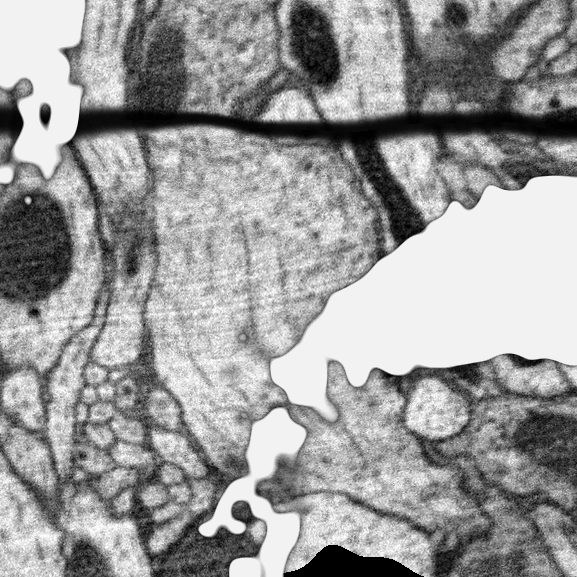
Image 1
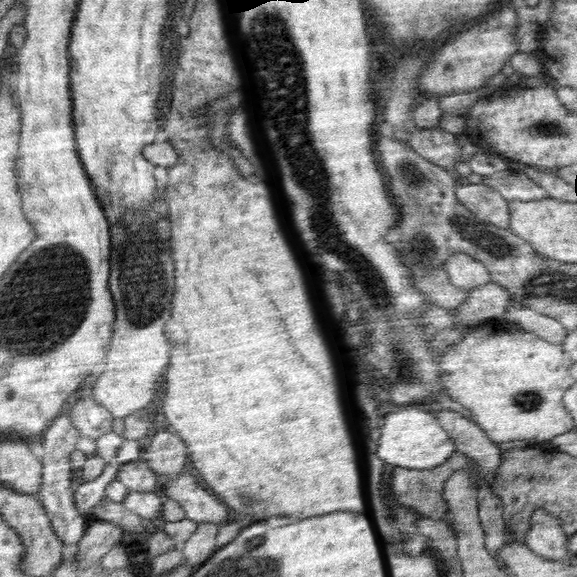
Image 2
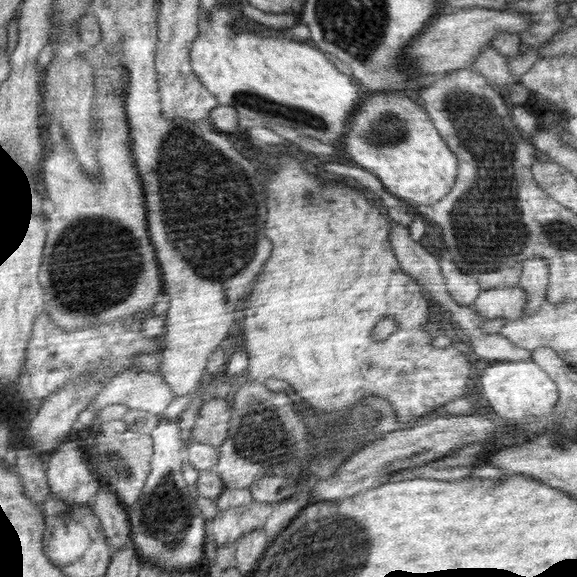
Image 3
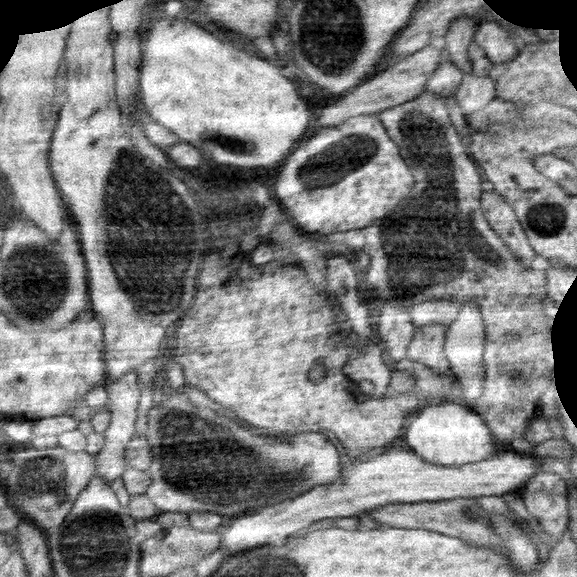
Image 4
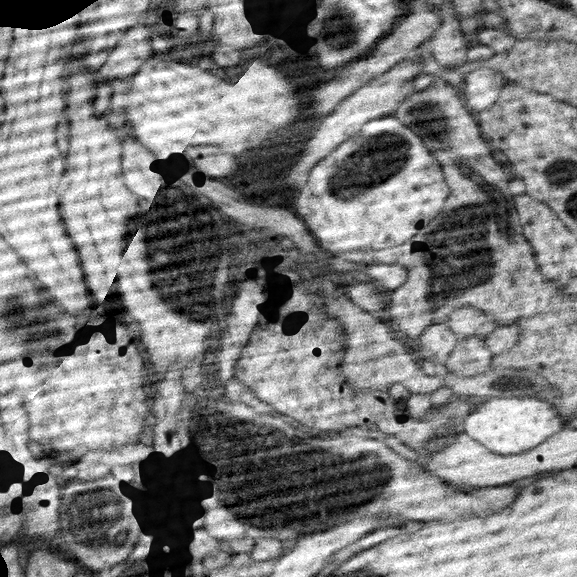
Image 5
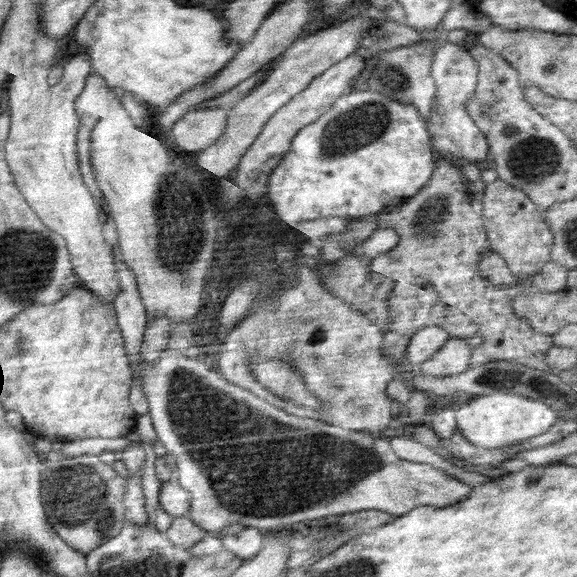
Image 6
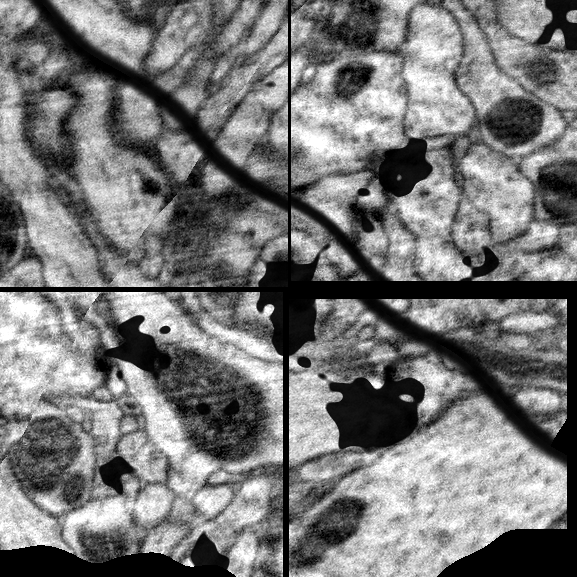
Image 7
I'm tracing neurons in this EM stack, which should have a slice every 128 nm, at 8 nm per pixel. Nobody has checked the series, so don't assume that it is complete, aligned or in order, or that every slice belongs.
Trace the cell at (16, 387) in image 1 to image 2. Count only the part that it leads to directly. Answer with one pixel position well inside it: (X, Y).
(19, 470)

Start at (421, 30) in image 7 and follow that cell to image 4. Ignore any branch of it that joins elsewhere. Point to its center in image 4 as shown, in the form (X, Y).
(473, 94)

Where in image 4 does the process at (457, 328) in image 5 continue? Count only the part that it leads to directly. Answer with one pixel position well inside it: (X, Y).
(441, 312)

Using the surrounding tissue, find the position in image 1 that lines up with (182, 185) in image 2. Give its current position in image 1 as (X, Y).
(172, 140)

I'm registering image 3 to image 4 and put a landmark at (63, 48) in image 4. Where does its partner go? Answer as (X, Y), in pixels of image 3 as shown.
(95, 11)

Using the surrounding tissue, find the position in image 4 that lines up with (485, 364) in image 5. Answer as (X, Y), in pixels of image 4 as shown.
(437, 365)

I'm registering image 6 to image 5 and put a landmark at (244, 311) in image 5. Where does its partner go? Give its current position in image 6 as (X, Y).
(236, 295)

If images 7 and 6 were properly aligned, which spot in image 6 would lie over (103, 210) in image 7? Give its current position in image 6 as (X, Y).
(148, 248)

